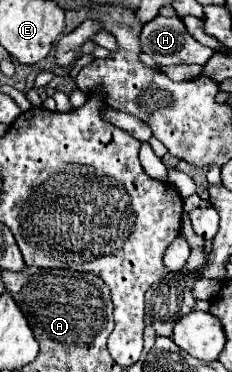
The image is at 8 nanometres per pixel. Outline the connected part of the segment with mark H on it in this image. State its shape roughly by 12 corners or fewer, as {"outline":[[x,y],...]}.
{"outline":[[179,16],[147,22],[141,52],[157,64],[207,64]]}

